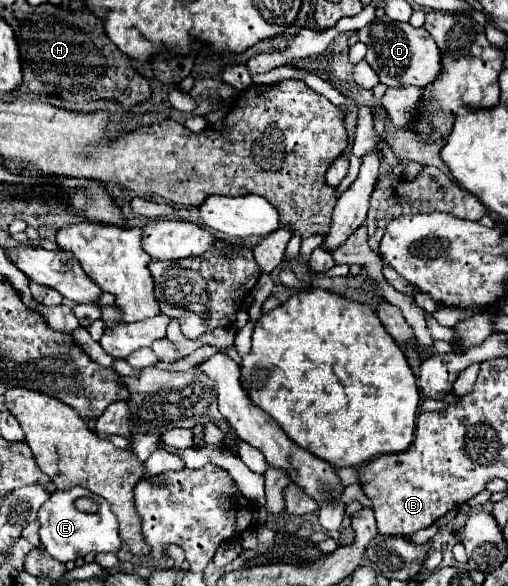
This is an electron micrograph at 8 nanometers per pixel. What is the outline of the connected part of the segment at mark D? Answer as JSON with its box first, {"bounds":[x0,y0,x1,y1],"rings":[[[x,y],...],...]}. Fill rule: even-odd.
{"bounds":[358,17,440,87],"rings":[[[380,17],[370,21],[366,27],[362,27],[358,33],[358,41],[362,41],[368,51],[366,51],[366,63],[376,71],[376,75],[380,77],[380,83],[384,85],[416,85],[416,87],[426,87],[430,85],[438,75],[440,75],[440,49],[434,43],[434,39],[430,35],[426,35],[426,29],[414,29],[410,23],[398,23],[392,21],[390,17]]]}

